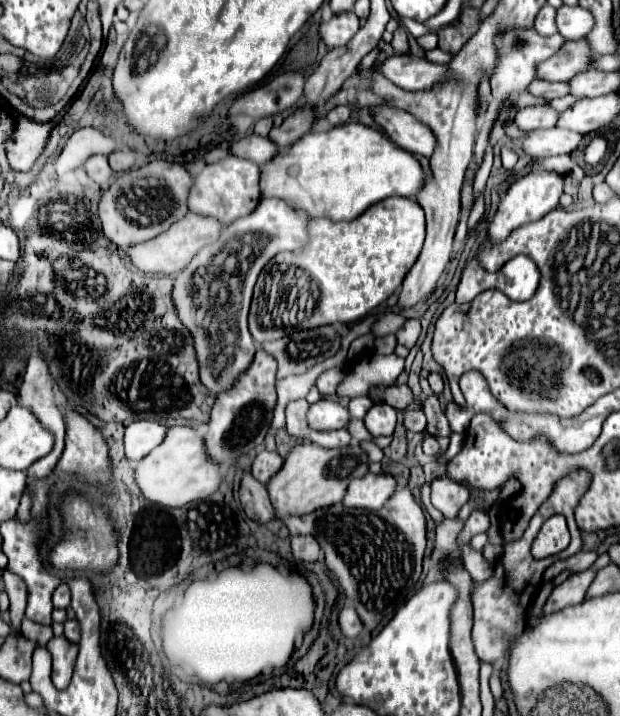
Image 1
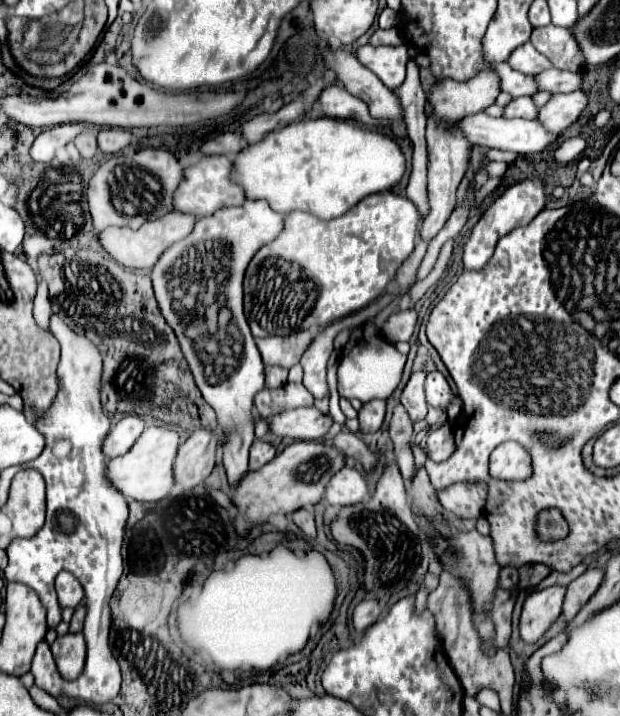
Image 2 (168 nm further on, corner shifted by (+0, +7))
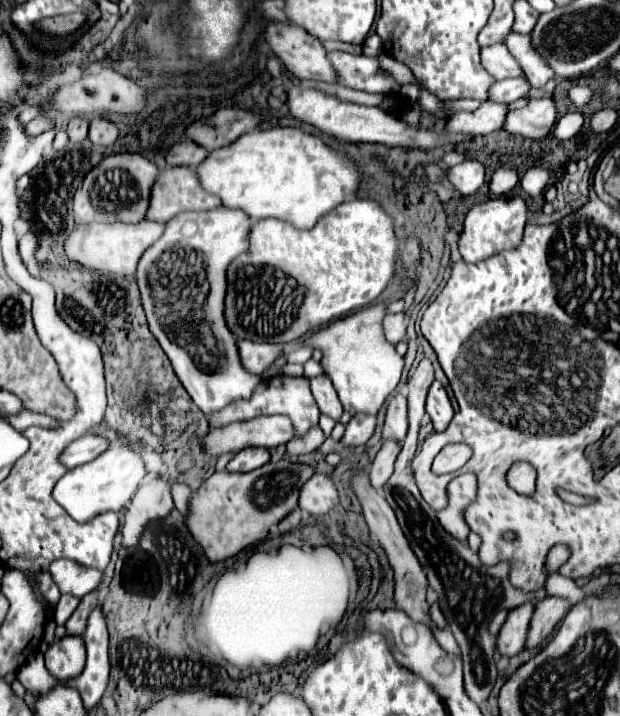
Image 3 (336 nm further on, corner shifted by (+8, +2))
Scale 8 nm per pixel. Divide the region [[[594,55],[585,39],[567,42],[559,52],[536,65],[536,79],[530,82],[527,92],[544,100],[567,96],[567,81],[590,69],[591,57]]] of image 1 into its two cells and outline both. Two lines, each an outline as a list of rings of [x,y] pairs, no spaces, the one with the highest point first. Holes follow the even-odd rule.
[[[585,39],[569,41],[559,52],[536,65],[535,76],[548,82],[567,82],[574,75],[590,69],[592,49]]]
[[[536,78],[530,82],[527,92],[536,97],[538,96],[538,98],[544,98],[544,100],[553,100],[554,98],[567,96],[569,87],[567,82],[548,82]]]

